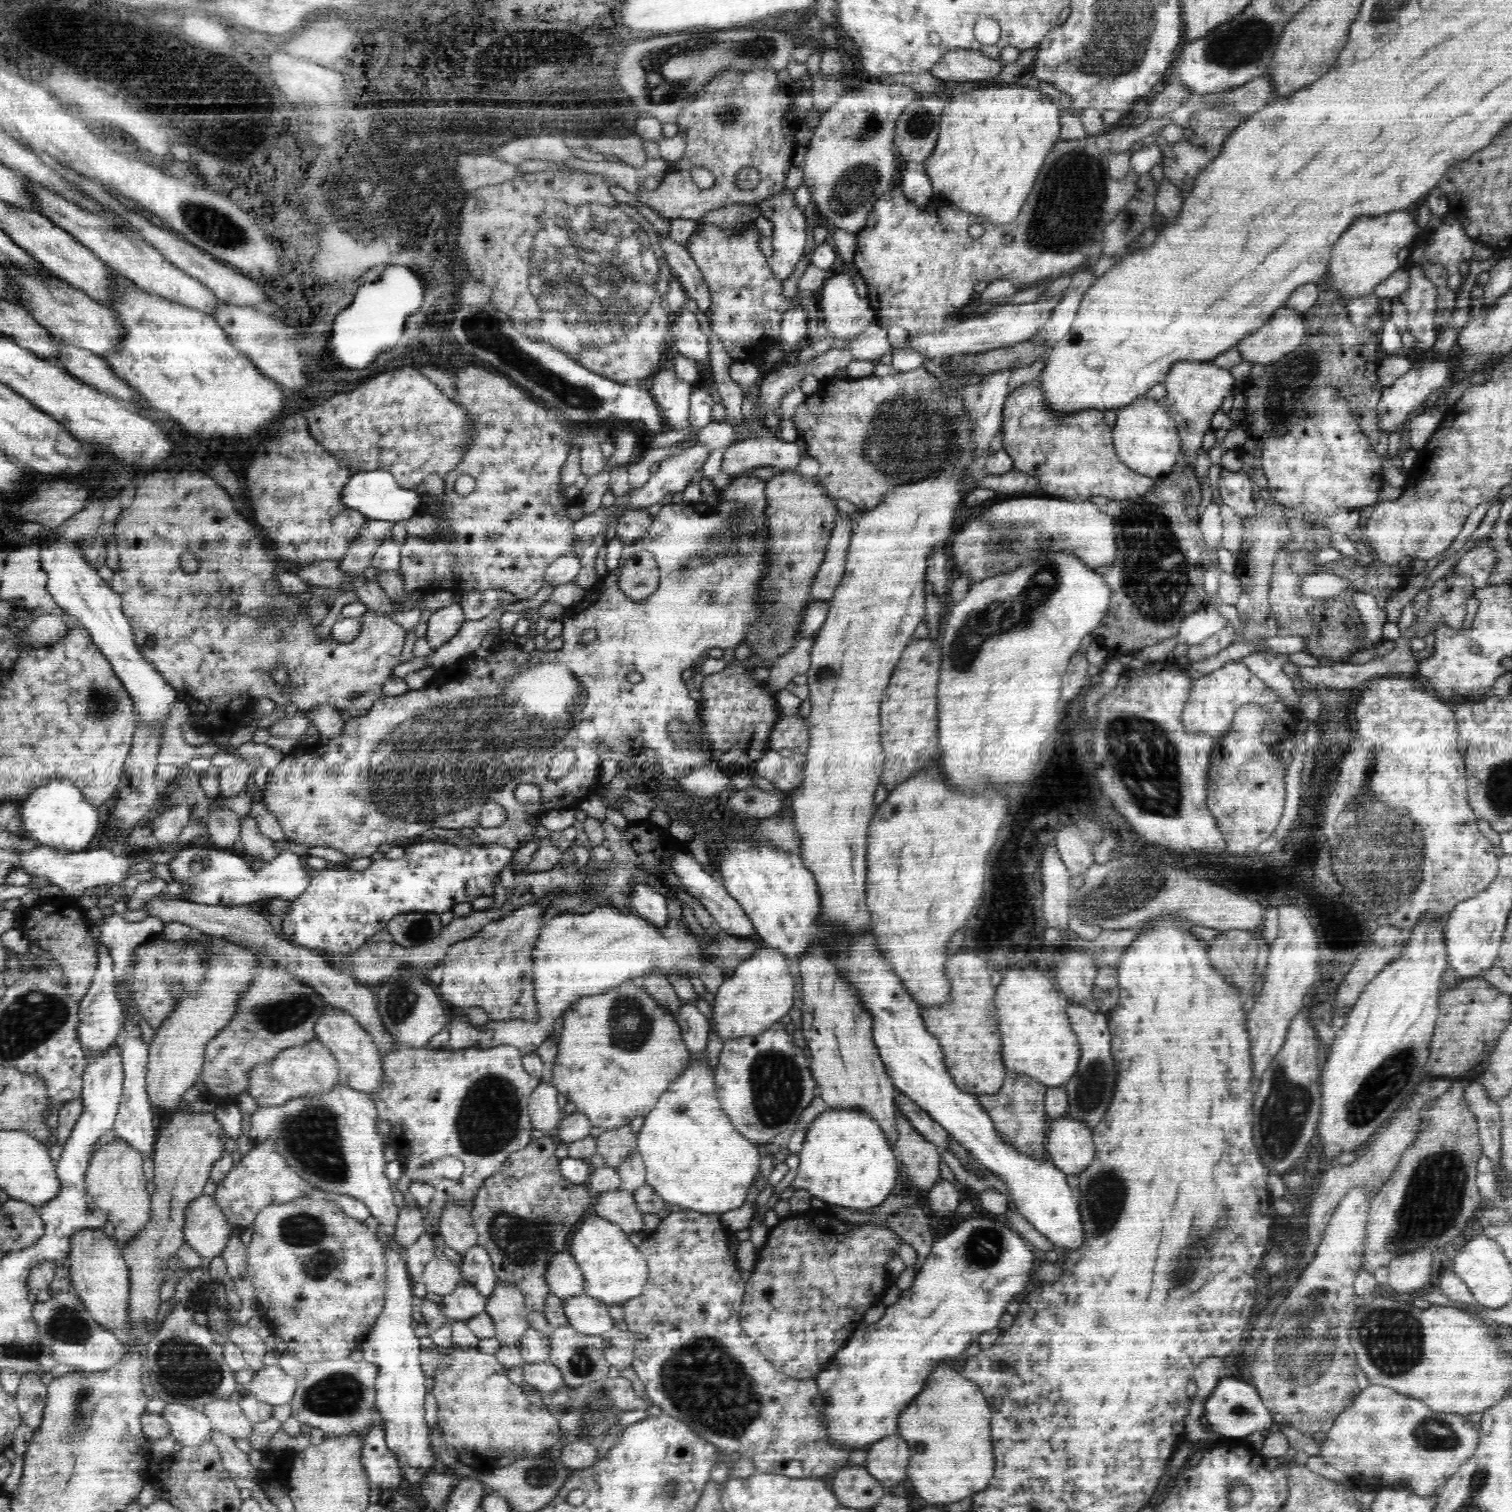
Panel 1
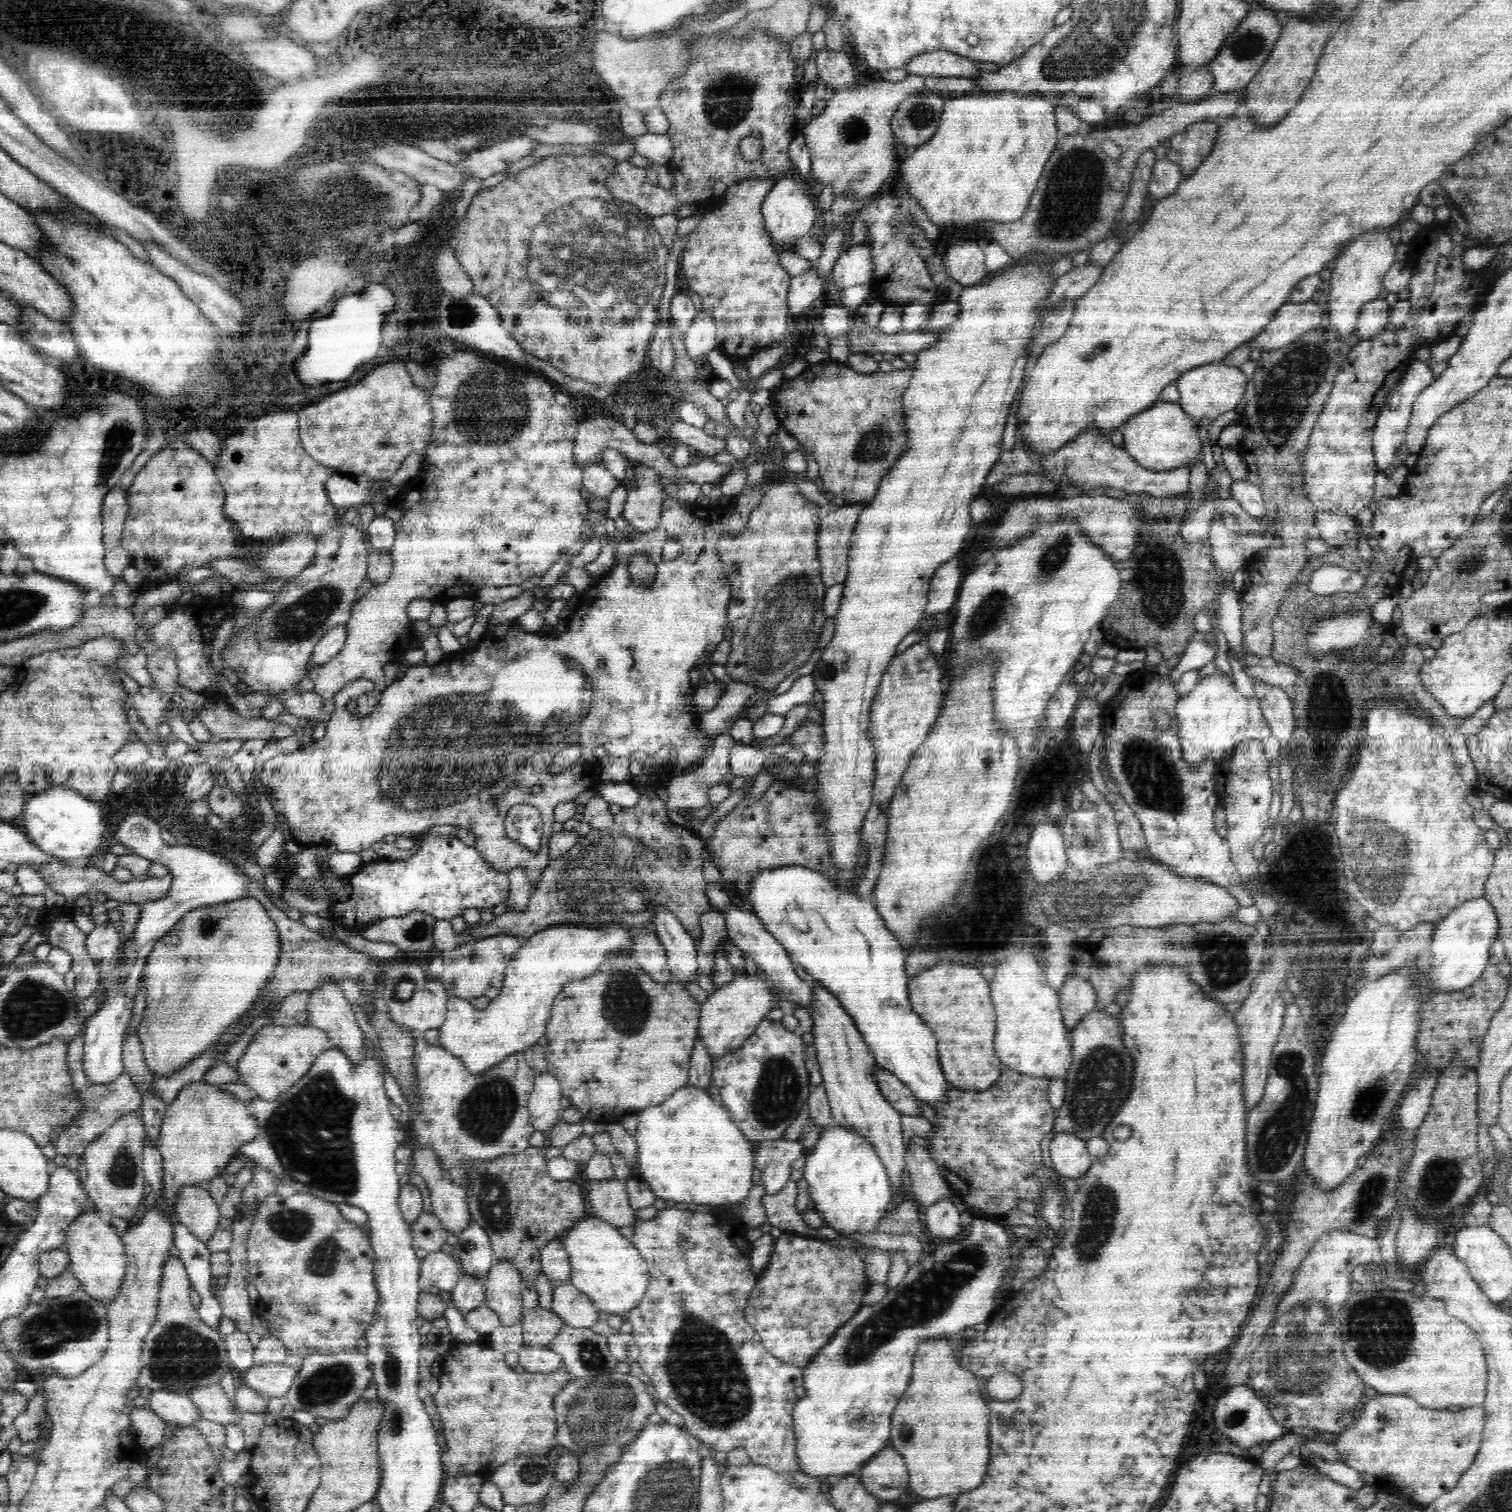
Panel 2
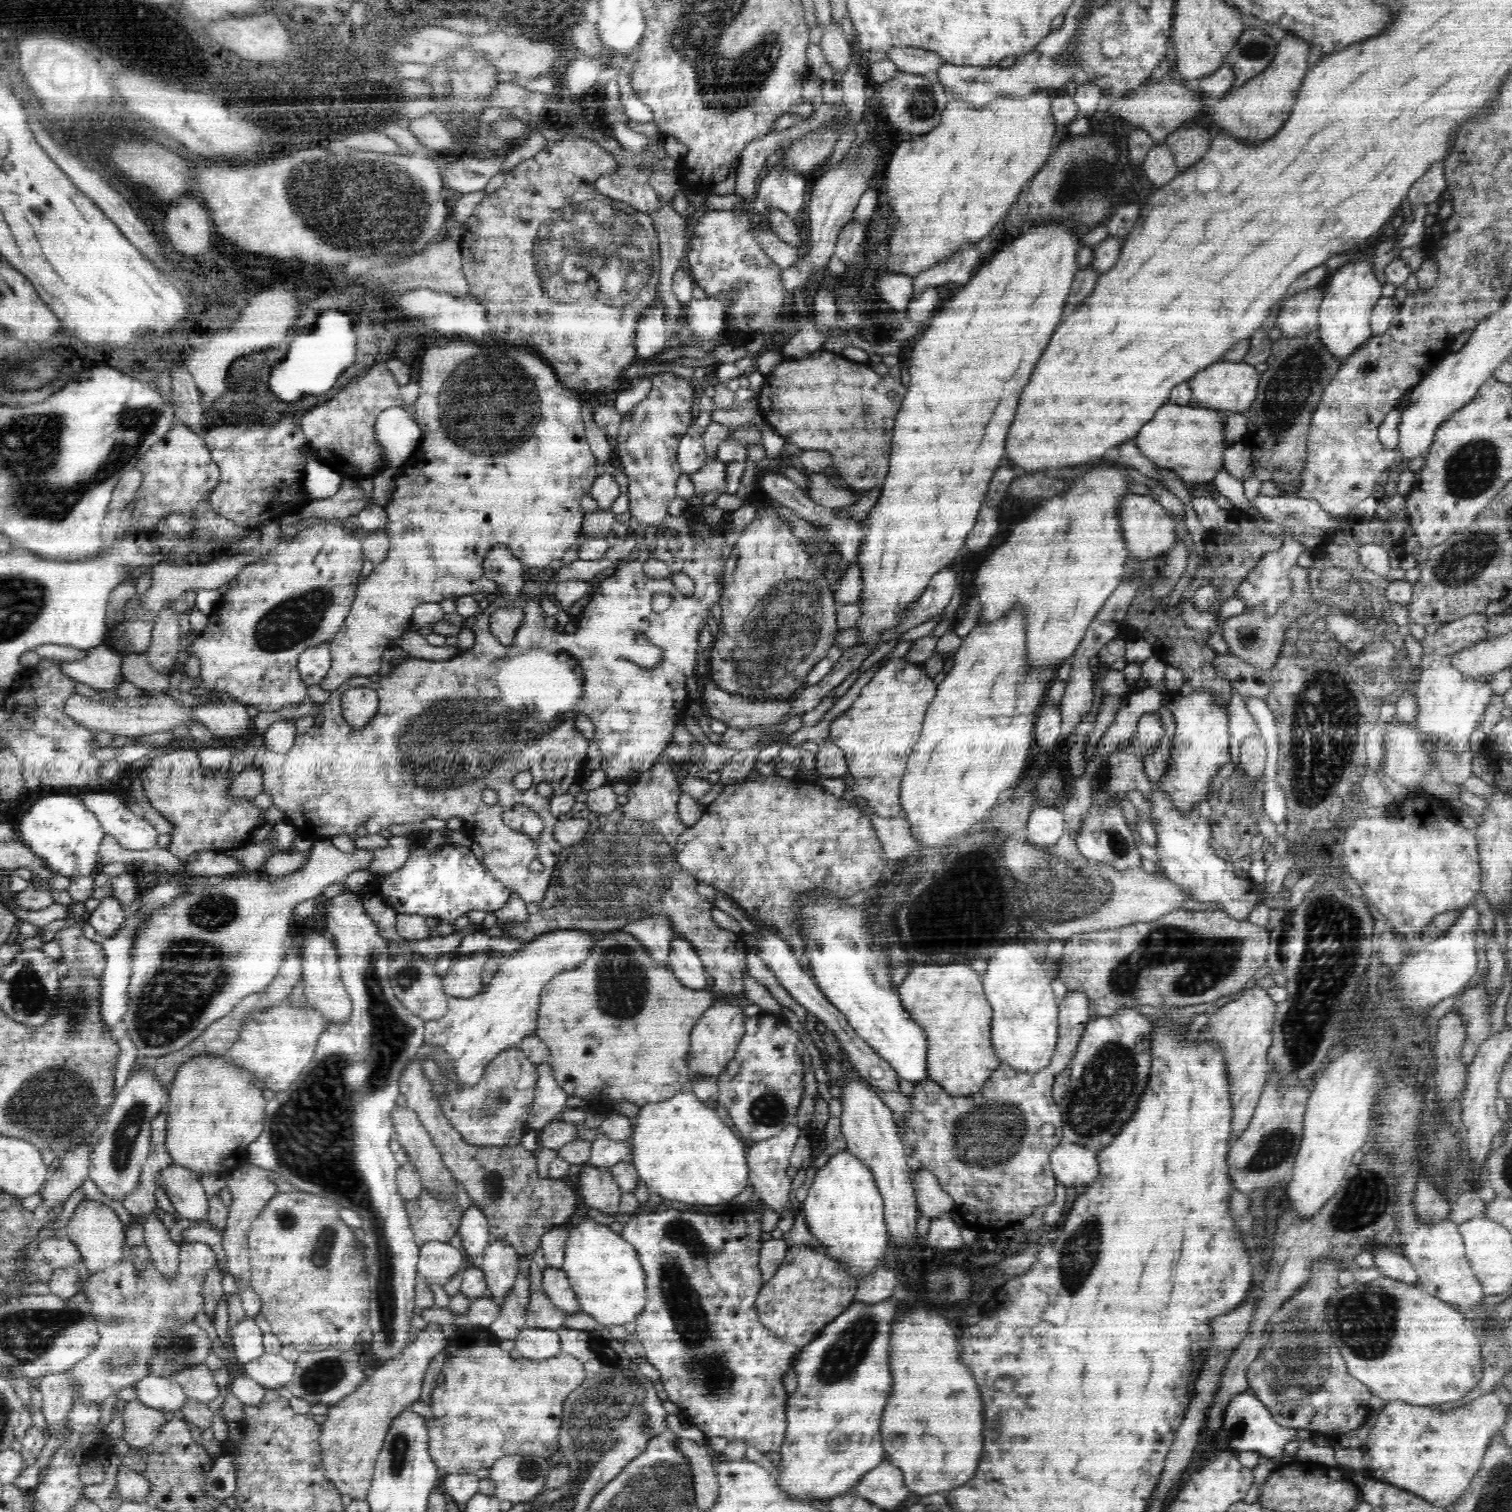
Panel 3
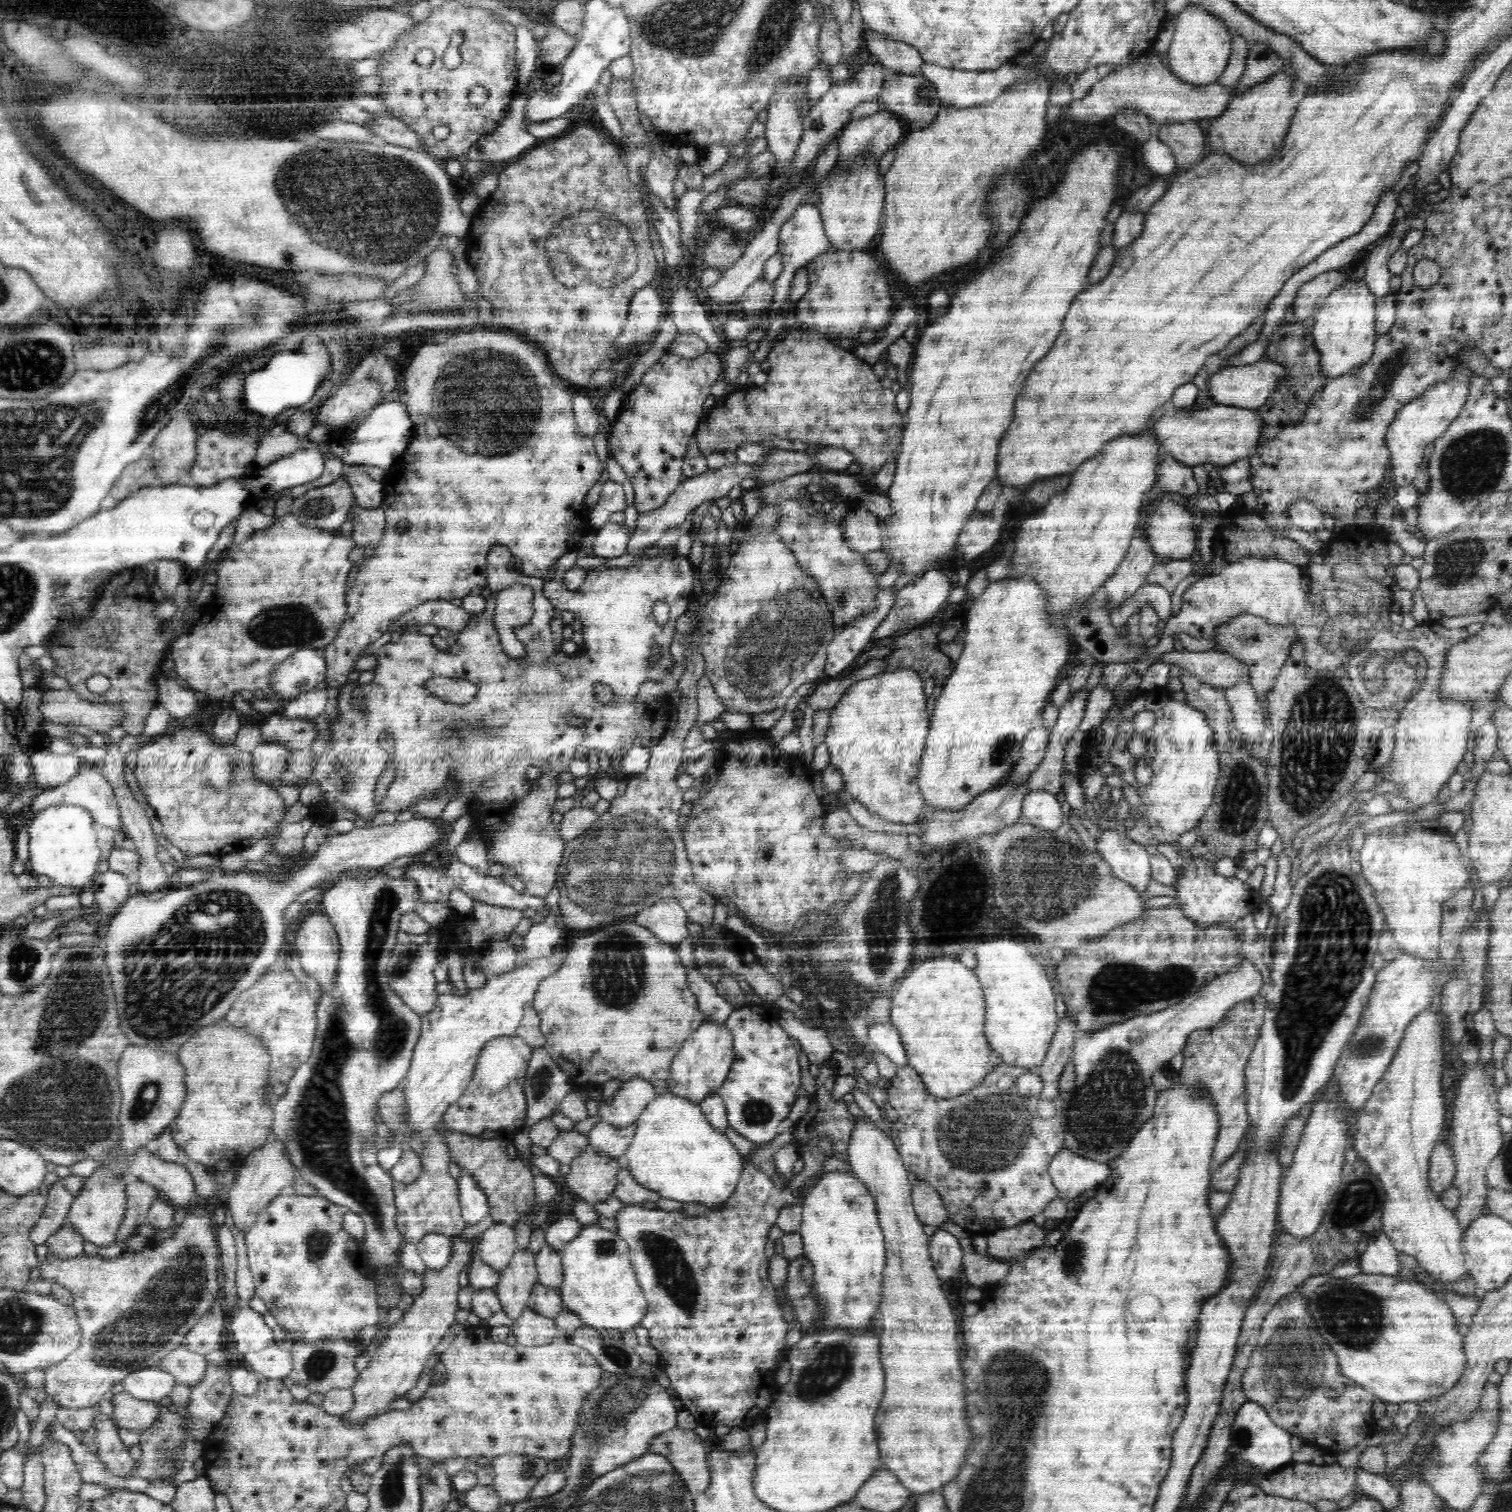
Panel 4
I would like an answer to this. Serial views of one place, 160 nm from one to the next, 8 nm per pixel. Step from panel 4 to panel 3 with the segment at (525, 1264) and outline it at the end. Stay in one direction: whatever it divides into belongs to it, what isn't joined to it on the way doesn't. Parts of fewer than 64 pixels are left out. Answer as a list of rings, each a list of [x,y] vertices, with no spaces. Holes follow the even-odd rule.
[[[519,1274],[515,1280],[513,1290],[501,1307],[501,1314],[485,1332],[498,1337],[500,1341],[515,1339],[524,1328],[527,1318],[527,1308],[532,1296],[530,1274]]]

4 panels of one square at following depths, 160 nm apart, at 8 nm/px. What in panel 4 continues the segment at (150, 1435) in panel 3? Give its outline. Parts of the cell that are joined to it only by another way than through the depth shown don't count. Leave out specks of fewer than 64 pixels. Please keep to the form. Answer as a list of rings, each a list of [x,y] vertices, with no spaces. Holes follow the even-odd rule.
[[[118,1389],[113,1392],[114,1419],[117,1428],[142,1433],[157,1422],[161,1411],[157,1403],[138,1400],[129,1392]]]

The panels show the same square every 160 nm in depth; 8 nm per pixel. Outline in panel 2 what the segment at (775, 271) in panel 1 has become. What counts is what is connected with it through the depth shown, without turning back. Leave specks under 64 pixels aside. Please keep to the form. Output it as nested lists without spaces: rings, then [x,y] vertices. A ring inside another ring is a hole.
[[[788,176],[774,182],[764,197],[761,206],[764,228],[769,232],[773,246],[777,249],[792,250],[794,240],[806,236],[816,220],[814,203],[803,187],[803,182],[797,182],[792,176]]]

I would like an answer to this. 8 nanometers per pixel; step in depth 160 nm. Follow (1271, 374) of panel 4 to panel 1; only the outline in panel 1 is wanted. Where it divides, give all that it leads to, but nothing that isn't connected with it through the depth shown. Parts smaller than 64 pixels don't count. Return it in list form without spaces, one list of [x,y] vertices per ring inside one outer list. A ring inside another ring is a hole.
[[[1176,362],[1169,370],[1170,374],[1162,384],[1166,387],[1164,403],[1170,418],[1176,423],[1181,438],[1182,456],[1188,467],[1193,467],[1202,449],[1203,438],[1211,428],[1211,420],[1220,409],[1222,401],[1234,391],[1235,379],[1229,370],[1218,368],[1211,362]],[[1039,379],[1007,394],[1001,419],[1002,449],[1014,460],[1016,471],[1038,479],[1039,490],[1048,492],[1044,495],[1072,500],[1091,496],[1126,500],[1146,494],[1160,480],[1138,474],[1118,461],[1113,433],[1102,411],[1088,409],[1070,414],[1052,411],[1046,405]]]

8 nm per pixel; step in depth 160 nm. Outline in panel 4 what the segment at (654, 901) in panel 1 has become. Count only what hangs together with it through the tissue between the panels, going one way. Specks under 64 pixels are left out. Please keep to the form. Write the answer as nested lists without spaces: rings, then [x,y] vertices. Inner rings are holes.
[[[697,966],[685,968],[686,980],[690,990],[698,999],[698,1007],[702,1011],[704,1021],[725,1024],[730,1014],[734,1012],[734,1006],[718,995],[715,984],[712,984],[706,976],[700,973]]]

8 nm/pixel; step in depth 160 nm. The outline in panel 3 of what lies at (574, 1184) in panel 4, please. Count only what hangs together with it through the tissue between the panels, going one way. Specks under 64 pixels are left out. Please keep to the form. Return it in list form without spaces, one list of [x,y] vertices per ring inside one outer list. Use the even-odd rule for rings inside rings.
[[[586,1163],[579,1178],[579,1195],[589,1207],[596,1208],[602,1214],[618,1214],[623,1192],[612,1176],[611,1169],[596,1168]]]

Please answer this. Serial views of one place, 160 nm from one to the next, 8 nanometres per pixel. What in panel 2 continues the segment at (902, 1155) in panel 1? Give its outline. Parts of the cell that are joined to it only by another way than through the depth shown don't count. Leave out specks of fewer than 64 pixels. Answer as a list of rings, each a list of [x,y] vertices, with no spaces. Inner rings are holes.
[[[912,1140],[906,1149],[905,1167],[912,1180],[914,1200],[924,1208],[940,1200],[955,1198],[930,1151]]]

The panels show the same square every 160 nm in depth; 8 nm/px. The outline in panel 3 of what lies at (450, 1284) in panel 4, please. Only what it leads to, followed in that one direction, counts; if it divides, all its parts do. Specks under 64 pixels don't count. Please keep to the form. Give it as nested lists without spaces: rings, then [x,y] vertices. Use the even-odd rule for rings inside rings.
[[[428,1322],[402,1355],[374,1368],[374,1374],[366,1376],[354,1392],[329,1407],[328,1420],[321,1425],[319,1438],[322,1468],[324,1476],[334,1483],[341,1496],[347,1495],[353,1500],[364,1500],[368,1496],[374,1480],[375,1462],[389,1426],[406,1407],[420,1399],[424,1376],[432,1358],[445,1351],[450,1342],[444,1337],[441,1326]]]

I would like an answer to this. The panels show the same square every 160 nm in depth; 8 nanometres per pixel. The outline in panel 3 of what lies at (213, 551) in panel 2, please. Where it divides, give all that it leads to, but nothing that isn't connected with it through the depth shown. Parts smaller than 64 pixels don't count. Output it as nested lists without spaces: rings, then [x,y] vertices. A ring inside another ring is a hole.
[[[178,423],[151,446],[139,467],[142,486],[134,495],[131,512],[137,530],[158,528],[168,514],[195,514],[198,504],[208,500],[221,478],[207,445],[183,423]]]

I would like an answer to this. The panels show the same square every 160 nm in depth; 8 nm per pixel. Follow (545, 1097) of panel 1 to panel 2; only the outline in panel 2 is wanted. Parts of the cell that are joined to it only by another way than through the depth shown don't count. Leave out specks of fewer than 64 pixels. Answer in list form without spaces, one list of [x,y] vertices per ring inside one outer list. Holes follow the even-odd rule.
[[[548,1072],[538,1074],[527,1106],[535,1130],[547,1132],[560,1122],[562,1097],[560,1081],[556,1077]]]

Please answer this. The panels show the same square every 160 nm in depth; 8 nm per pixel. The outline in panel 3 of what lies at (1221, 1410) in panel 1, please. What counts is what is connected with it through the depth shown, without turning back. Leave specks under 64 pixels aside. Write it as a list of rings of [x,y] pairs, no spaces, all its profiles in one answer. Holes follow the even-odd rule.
[[[1244,1391],[1234,1397],[1228,1404],[1224,1424],[1221,1426],[1220,1437],[1226,1440],[1230,1450],[1237,1450],[1238,1452],[1253,1450],[1267,1459],[1281,1462],[1286,1443],[1296,1440],[1296,1429],[1278,1425],[1272,1419],[1272,1414],[1266,1409],[1263,1402],[1260,1402],[1256,1395],[1251,1392]]]

